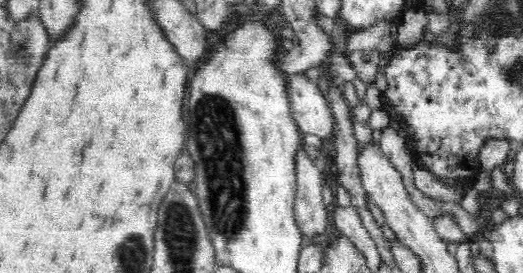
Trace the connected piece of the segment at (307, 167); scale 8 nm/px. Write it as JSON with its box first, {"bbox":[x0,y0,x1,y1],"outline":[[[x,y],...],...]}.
{"bbox":[294,142,328,242],"outline":[[[303,142],[296,154],[296,194],[294,220],[302,240],[310,242],[324,234],[328,226],[328,212],[323,203],[322,191],[326,184],[323,172],[308,157]]]}

